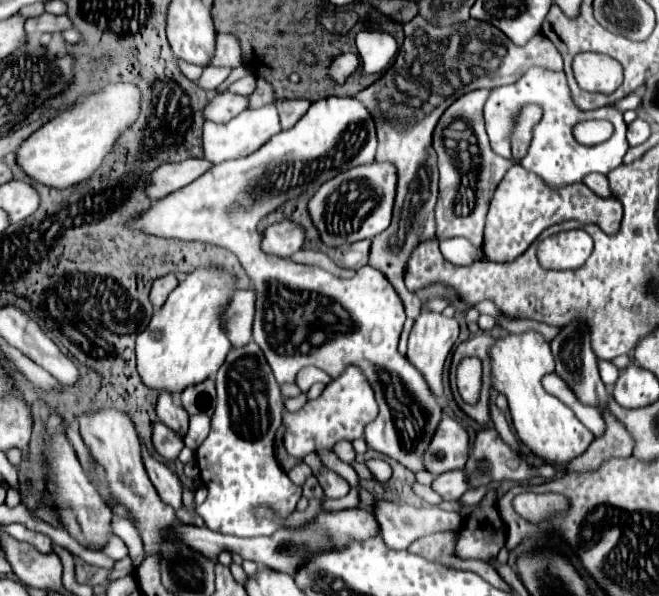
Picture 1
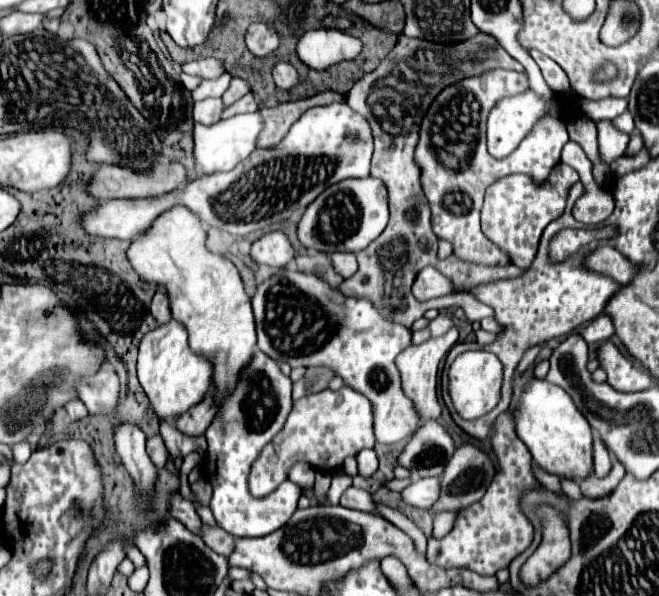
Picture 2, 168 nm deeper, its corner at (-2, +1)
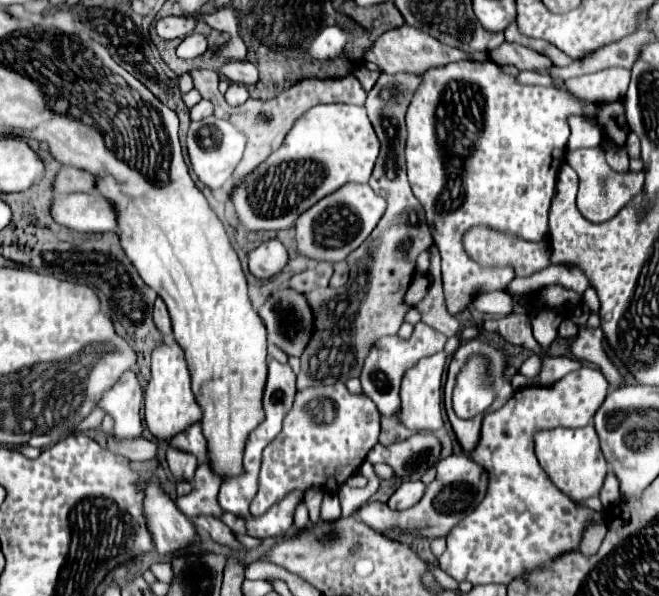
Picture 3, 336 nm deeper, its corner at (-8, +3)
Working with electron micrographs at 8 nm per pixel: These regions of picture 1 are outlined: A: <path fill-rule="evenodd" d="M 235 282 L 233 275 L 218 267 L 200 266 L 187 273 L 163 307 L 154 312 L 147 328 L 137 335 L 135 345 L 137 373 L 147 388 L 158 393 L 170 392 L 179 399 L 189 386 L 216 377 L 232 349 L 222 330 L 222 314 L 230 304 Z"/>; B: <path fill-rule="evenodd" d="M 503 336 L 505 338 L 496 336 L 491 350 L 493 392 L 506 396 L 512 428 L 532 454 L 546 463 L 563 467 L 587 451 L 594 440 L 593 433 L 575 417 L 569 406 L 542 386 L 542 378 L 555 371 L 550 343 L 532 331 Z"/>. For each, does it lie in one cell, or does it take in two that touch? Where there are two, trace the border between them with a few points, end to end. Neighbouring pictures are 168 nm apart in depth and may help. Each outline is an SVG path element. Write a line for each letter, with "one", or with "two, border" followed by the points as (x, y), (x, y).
A: one
B: one

